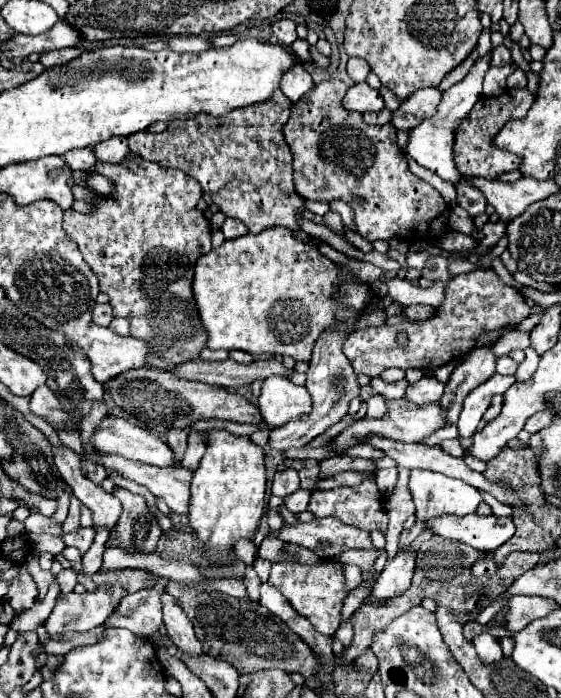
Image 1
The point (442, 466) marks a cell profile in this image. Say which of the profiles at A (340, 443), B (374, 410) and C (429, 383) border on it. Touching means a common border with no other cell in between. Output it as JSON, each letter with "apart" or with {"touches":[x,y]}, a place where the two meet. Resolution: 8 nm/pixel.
{"A":{"touches":[391,439]},"B":"apart","C":"apart"}

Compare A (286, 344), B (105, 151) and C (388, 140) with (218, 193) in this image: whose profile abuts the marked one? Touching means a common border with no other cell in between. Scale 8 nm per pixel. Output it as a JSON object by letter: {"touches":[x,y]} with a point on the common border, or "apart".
{"A":{"touches":[271,228]},"B":{"touches":[129,146]},"C":{"touches":[291,154]}}

